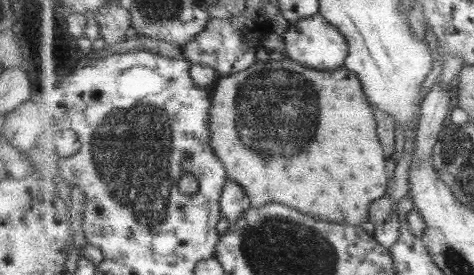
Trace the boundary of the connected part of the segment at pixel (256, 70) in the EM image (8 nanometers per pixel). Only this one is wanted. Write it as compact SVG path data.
M281 63L257 64L251 68L238 72L228 77L223 77L212 88L213 107L210 108L210 141L219 159L226 166L227 179L235 181L243 186L243 191L251 198L252 208L261 208L271 202L287 204L291 208L299 208L299 212L307 212L309 216L315 216L315 220L327 220L341 225L360 226L364 222L370 221L371 204L387 196L390 178L387 174L387 164L385 164L385 152L377 134L377 122L375 122L375 108L367 102L368 96L364 91L362 80L348 68L334 69L333 71L318 71L307 68L301 63Z

